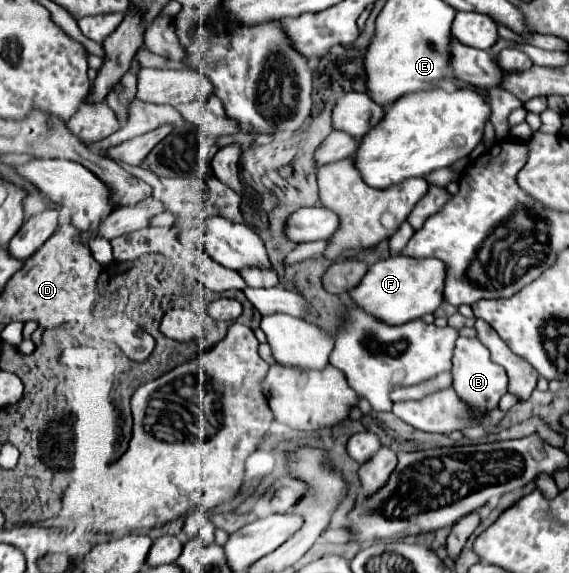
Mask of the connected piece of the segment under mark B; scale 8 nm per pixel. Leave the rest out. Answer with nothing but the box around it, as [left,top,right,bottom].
[451,338,507,410]

